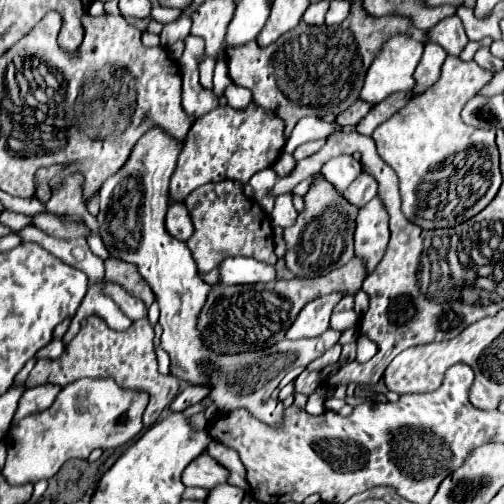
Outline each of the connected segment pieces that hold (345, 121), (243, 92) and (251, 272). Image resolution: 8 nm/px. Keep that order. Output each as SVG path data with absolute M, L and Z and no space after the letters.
M356 100L346 112L342 112L336 118L336 124L340 124L340 126L356 126L362 120L362 116L366 112L370 112L370 108L372 108L372 104L364 104L364 100Z
M230 84L224 92L224 96L228 98L228 104L236 110L246 110L252 104L252 92L246 88L240 88L236 84Z
M226 258L220 264L222 284L256 284L270 282L276 278L276 268L272 264L252 260L252 258Z

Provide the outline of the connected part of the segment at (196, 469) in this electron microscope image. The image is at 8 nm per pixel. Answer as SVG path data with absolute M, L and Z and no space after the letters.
M200 454L192 464L182 472L182 482L186 486L200 486L200 488L214 488L216 484L226 482L228 470L220 466L212 456Z

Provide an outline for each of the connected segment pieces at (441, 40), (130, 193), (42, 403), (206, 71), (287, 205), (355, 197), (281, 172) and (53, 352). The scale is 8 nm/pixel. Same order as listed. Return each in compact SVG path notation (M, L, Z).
M448 16L440 20L436 26L426 30L426 42L436 42L440 44L448 54L458 56L462 48L466 46L468 38L464 32L464 24L458 16Z
M152 126L134 144L124 168L110 176L100 188L100 236L110 256L138 264L142 278L154 290L160 306L162 348L170 354L172 376L180 376L182 380L188 380L192 384L210 384L214 388L210 396L214 398L214 404L220 412L246 408L268 426L280 428L284 422L284 406L282 402L270 398L272 392L278 388L290 366L306 368L312 360L322 356L338 342L340 332L326 330L324 336L314 336L312 340L280 340L272 348L266 348L262 352L236 356L218 356L202 346L196 332L196 318L206 302L210 286L200 278L186 242L174 240L174 236L164 230L164 216L170 200L168 180L176 170L176 160L182 146L184 140L168 136L168 132L158 126Z
M42 384L42 386L36 386L36 388L24 390L12 422L16 424L24 416L30 416L30 414L46 410L54 402L54 398L56 398L58 392L60 392L60 386L54 386L54 384Z
M204 54L204 60L200 60L200 84L204 84L204 88L212 88L214 66L216 66L216 58Z
M290 194L276 196L276 206L274 206L274 212L270 216L272 216L272 222L276 226L290 228L296 222L296 216L298 216L298 212L296 212L296 208L292 204L292 196Z
M364 168L360 170L358 178L342 192L344 198L352 204L356 204L358 208L362 208L364 204L368 204L378 192L378 184L376 180L372 180L372 176L368 176L368 172L364 172Z
M282 152L282 154L280 154L280 158L278 158L278 162L276 162L276 164L272 164L272 170L274 170L278 176L288 176L288 174L294 170L294 166L296 166L294 156L292 156L292 154Z
M52 340L40 352L36 352L36 358L58 358L64 352L64 342L62 340Z

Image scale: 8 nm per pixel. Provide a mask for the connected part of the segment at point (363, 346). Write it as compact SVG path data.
M360 334L356 344L358 344L358 356L356 356L358 362L366 362L376 354L376 344L366 334Z

